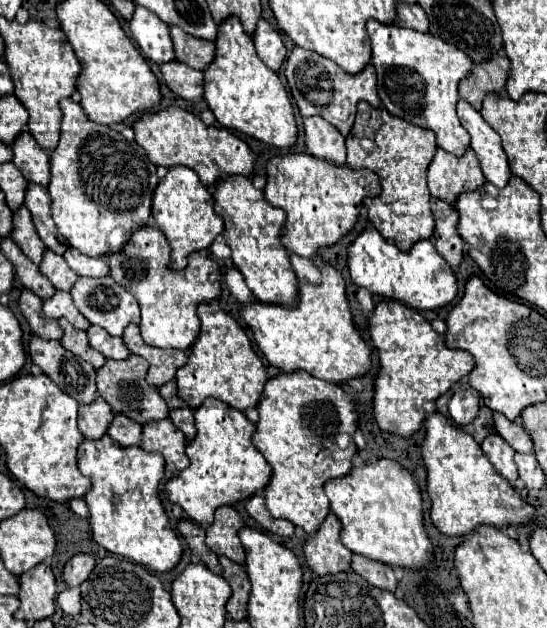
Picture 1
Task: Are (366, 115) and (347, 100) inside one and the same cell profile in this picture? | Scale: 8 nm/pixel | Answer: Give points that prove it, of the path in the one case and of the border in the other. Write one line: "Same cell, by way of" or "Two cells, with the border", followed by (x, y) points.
Two cells, with the border (346, 138), (350, 135), (353, 128), (357, 107), (360, 102), (367, 102), (374, 108), (381, 107)

